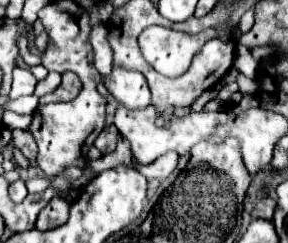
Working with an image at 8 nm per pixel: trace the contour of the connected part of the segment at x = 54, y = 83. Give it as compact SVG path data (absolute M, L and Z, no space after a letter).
M48 73L48 77L46 77L44 81L38 81L34 95L36 95L36 97L42 97L42 95L46 95L46 93L52 93L58 85L60 85L60 75L58 75L58 73Z

